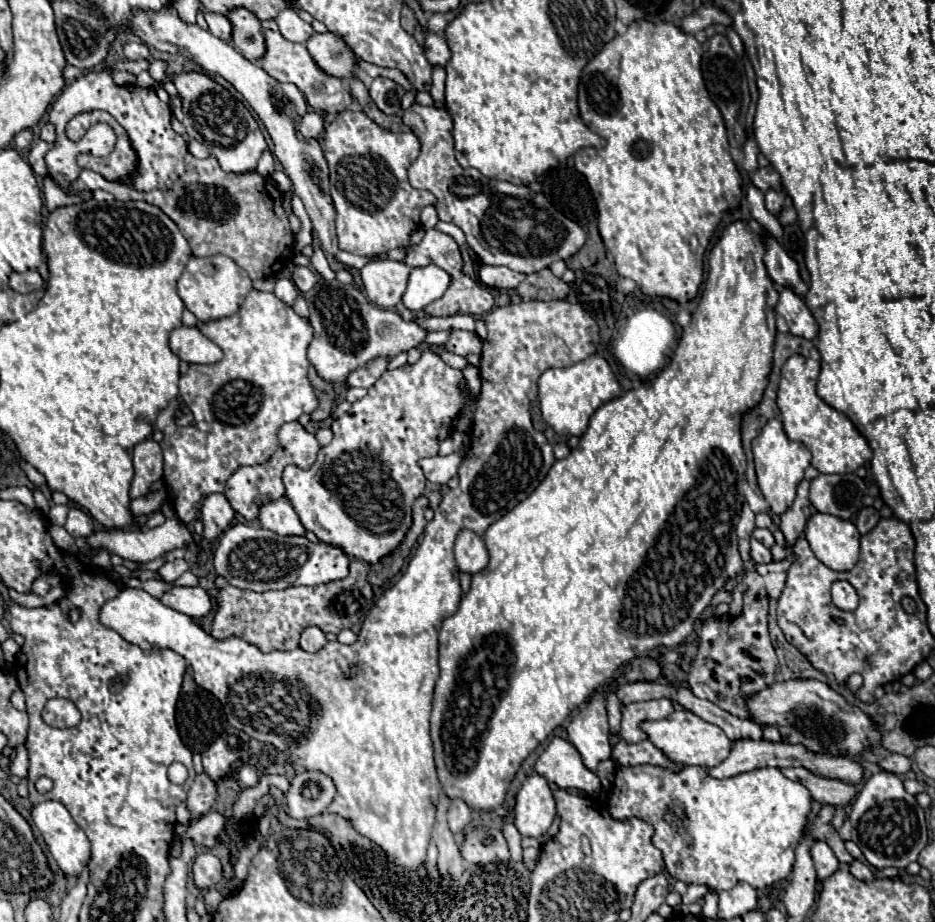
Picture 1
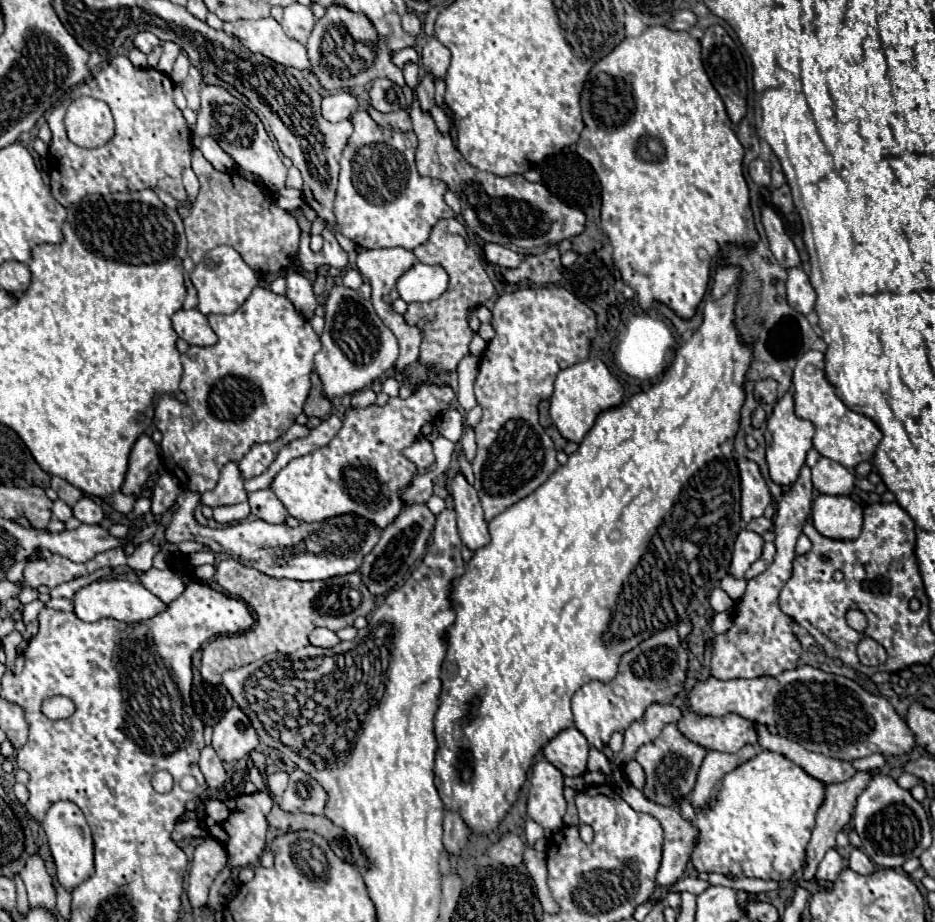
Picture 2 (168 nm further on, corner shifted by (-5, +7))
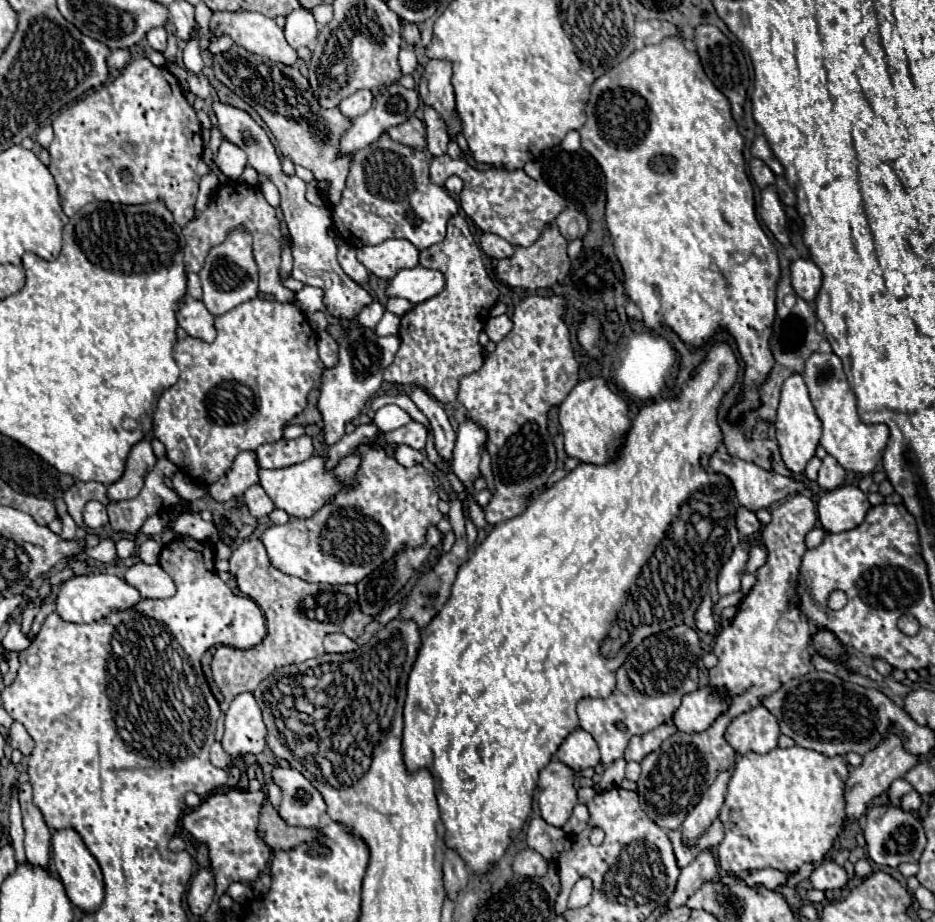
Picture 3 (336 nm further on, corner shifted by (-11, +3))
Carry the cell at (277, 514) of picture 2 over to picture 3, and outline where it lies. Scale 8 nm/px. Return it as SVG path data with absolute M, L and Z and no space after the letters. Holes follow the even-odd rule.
M261 485L249 487L249 489L243 493L243 501L245 501L247 509L251 511L251 515L255 515L257 519L269 515L269 513L275 509L273 501L269 501L269 495L261 489Z

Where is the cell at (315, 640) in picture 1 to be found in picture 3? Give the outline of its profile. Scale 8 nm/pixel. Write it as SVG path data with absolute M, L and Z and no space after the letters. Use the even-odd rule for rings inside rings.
M331 633L329 637L325 637L323 645L327 653L349 653L357 649L357 643L343 633Z

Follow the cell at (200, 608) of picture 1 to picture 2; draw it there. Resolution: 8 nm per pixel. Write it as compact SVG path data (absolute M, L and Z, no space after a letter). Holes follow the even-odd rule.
M155 569L139 573L139 583L157 595L163 603L171 603L183 593L183 581L173 569Z

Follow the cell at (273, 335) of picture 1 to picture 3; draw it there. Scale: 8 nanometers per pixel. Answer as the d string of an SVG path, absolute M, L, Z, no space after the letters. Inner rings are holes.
M257 297L215 317L215 329L217 337L213 343L193 337L177 341L175 361L181 375L173 387L161 393L153 417L153 433L165 445L167 459L191 481L205 483L207 487L225 475L241 451L255 451L263 443L283 439L285 425L303 413L307 395L321 385L321 373L325 369L317 353L317 335L295 303Z

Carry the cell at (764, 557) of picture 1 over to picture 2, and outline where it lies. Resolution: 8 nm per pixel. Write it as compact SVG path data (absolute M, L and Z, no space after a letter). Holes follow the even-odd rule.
M741 529L733 547L733 559L729 565L729 575L741 579L745 575L745 571L751 567L751 563L755 563L761 557L761 549L763 549L763 539L761 535Z

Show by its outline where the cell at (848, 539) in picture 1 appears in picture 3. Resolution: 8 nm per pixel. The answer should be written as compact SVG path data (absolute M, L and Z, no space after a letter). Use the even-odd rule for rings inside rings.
M843 485L819 499L817 515L825 531L843 533L861 525L869 507L867 495L861 489Z

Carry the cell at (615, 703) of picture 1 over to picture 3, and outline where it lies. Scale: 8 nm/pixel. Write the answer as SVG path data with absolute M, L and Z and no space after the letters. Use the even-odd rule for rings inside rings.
M617 759L613 765L609 765L605 771L603 771L603 779L599 783L599 789L601 791L609 791L613 787L617 787L625 777L625 761L623 759Z

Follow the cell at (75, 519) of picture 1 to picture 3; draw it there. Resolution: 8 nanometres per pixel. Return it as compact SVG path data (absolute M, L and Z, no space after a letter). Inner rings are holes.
M89 501L83 509L83 519L85 519L85 525L91 527L91 529L99 529L103 527L109 519L107 519L107 509L103 503L99 501Z

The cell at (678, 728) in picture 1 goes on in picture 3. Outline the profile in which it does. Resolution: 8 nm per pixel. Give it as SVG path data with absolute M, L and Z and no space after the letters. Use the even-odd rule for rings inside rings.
M755 707L751 711L737 715L725 731L725 741L739 755L745 755L749 751L769 753L777 747L777 737L777 719L765 707Z

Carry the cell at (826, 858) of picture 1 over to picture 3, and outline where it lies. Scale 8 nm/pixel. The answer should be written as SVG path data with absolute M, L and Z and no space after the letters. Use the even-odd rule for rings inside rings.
M825 859L819 867L815 867L809 879L811 879L813 889L821 889L821 891L841 889L849 881L845 867L837 865L833 859Z

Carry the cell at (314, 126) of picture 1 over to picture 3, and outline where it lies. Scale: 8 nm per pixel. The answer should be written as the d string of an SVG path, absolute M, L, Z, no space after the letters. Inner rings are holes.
M363 89L363 91L357 91L357 93L349 95L347 99L343 99L343 101L339 103L339 111L341 111L347 119L353 119L353 117L359 117L361 113L365 113L365 111L371 107L371 101L373 101L371 91Z

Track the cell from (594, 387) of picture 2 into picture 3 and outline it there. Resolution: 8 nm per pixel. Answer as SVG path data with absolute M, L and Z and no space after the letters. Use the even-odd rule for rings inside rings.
M589 377L585 381L579 381L571 389L571 393L559 405L559 423L565 437L567 455L595 465L615 459L623 443L623 435L631 427L627 403L623 401L623 397L609 389L603 377Z

